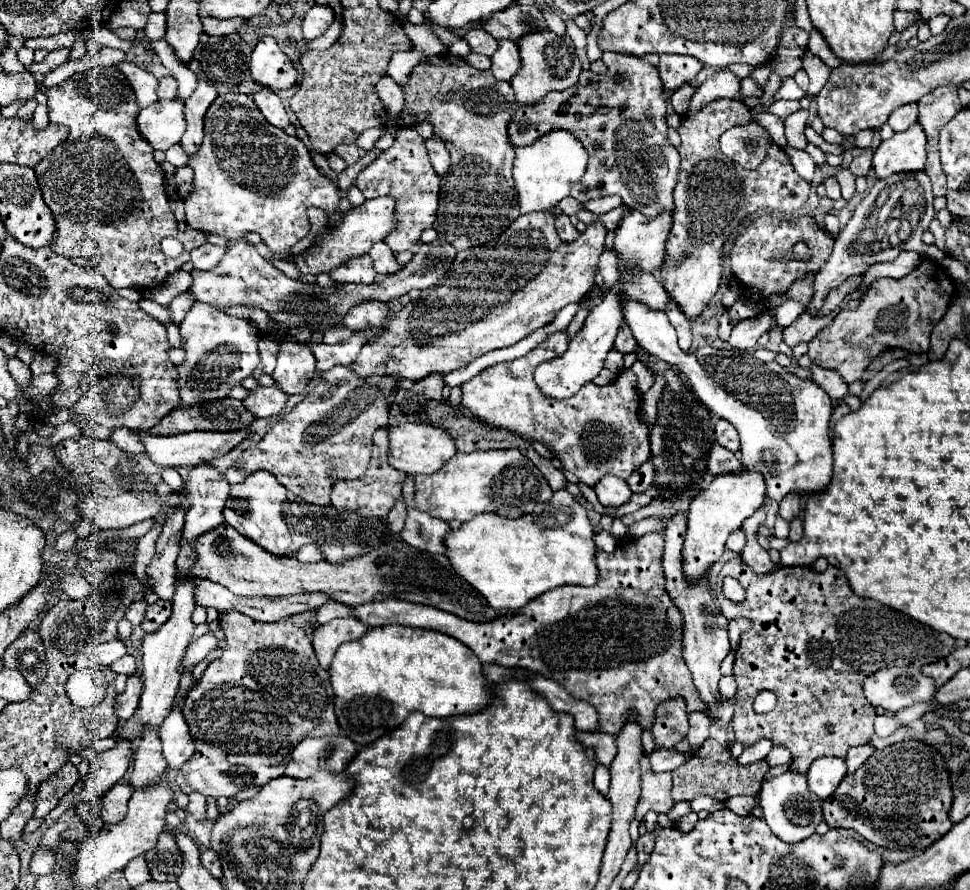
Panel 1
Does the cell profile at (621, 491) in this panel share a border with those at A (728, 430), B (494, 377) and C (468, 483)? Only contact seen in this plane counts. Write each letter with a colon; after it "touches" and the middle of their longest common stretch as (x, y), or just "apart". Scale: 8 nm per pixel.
A: apart
B: touches (611, 475)
C: apart

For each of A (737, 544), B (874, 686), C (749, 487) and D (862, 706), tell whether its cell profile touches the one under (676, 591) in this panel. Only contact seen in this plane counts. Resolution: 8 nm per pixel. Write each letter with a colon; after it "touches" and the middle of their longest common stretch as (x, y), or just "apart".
A: apart
B: apart
C: touches (681, 556)
D: touches (718, 606)

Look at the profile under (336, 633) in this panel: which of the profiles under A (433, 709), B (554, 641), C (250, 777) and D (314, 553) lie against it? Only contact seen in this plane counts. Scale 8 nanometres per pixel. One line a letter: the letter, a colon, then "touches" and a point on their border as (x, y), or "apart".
A: touches (344, 643)
B: touches (360, 621)
C: touches (315, 653)
D: apart

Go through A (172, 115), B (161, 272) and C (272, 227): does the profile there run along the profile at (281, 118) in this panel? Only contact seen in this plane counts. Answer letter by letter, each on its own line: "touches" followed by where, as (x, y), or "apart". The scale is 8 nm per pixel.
A: apart
B: apart
C: touches (263, 115)

